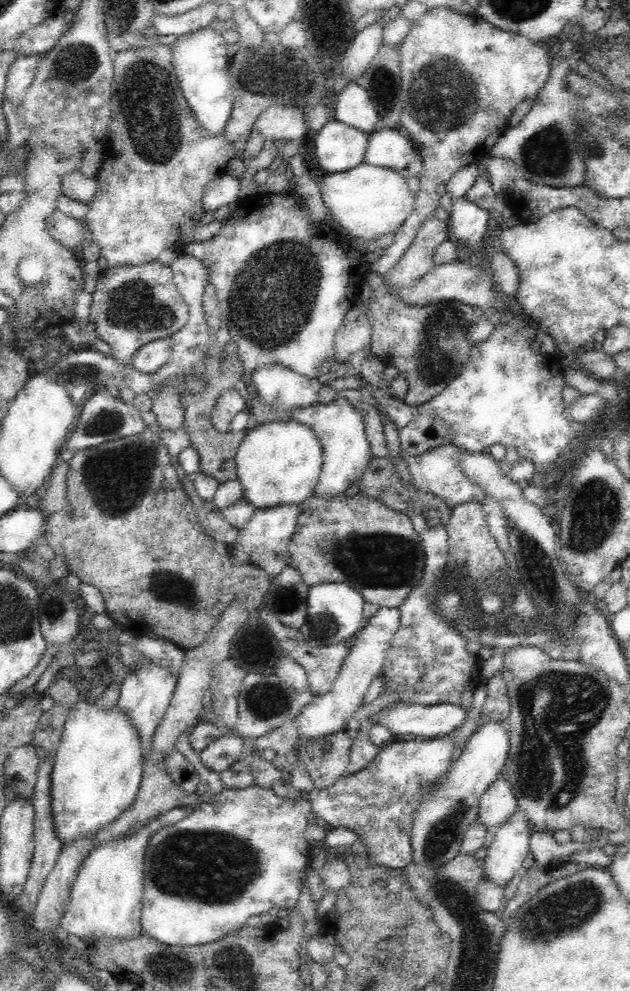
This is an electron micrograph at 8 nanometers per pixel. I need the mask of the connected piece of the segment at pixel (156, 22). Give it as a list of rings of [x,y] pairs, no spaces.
[[[206,2],[189,12],[176,15],[155,14],[150,26],[158,35],[174,35],[180,38],[187,33],[207,28],[216,19],[216,4],[217,2]]]

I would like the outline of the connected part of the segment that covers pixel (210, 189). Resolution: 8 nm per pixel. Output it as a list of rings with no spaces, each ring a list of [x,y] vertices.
[[[226,172],[214,177],[206,186],[203,196],[203,205],[206,211],[212,212],[231,202],[240,199],[240,177],[232,177]]]

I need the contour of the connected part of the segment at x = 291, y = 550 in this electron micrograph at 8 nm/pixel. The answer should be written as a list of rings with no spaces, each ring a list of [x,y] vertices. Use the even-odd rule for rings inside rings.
[[[345,492],[330,497],[314,494],[299,506],[301,512],[292,540],[288,544],[288,557],[289,565],[298,570],[308,586],[346,583],[358,589],[365,602],[378,604],[380,607],[396,608],[420,584],[426,564],[425,555],[420,535],[414,530],[411,518],[406,512],[392,510],[384,506],[382,501],[361,493],[347,496]]]

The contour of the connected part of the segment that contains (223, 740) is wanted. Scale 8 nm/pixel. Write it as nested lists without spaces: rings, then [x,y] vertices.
[[[222,734],[203,748],[199,752],[199,757],[202,765],[220,774],[236,764],[240,760],[240,752],[245,749],[242,737]]]

